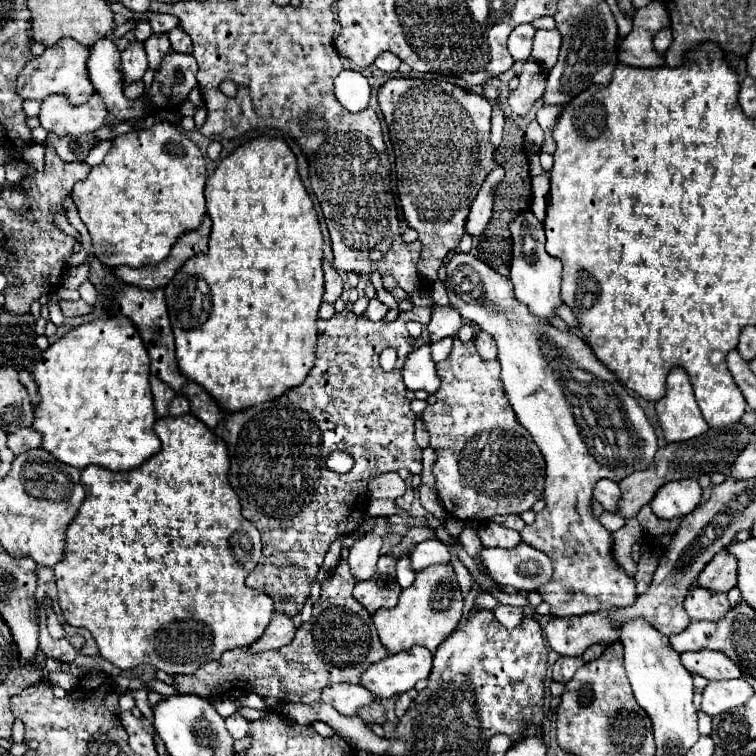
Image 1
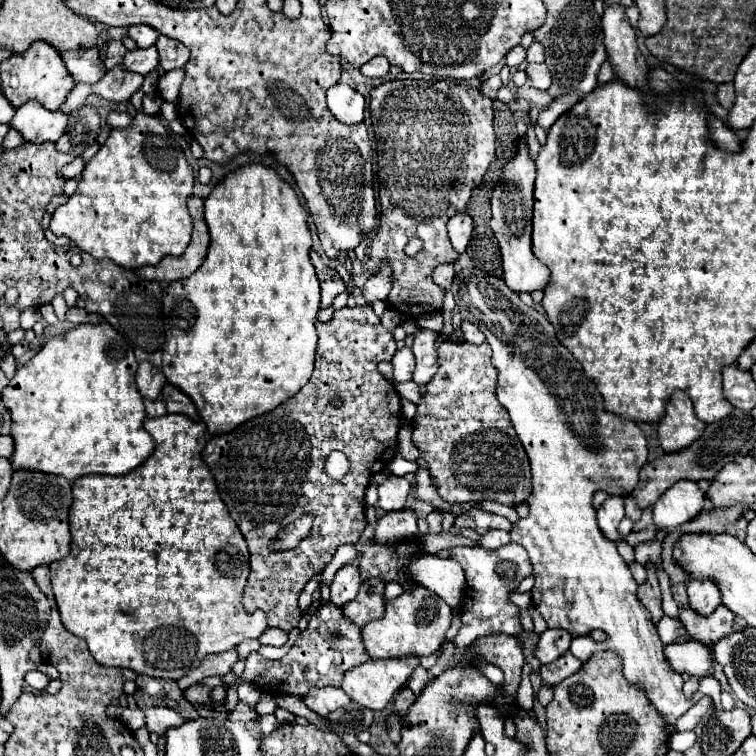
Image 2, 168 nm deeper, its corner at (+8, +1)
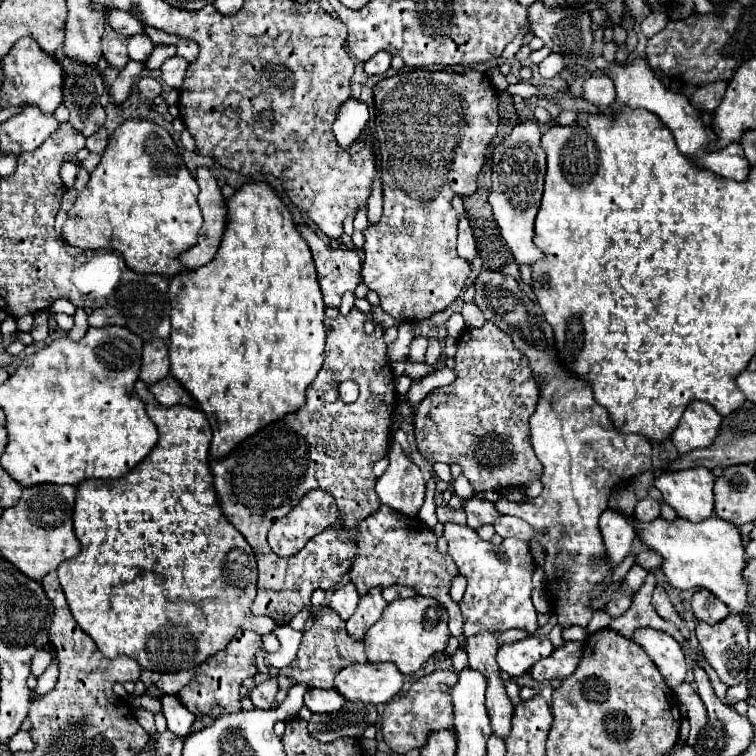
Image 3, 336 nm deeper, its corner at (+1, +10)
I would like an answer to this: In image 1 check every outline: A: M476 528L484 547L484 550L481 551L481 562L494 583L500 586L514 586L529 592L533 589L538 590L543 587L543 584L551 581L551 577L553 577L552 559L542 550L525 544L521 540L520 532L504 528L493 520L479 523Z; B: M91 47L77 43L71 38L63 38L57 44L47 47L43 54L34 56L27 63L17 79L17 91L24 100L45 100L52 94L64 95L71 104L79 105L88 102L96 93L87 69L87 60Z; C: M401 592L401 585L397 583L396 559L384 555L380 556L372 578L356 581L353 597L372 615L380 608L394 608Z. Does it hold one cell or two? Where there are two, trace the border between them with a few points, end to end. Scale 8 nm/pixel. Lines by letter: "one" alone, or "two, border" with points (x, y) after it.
A: two, border (521, 542), (510, 548), (484, 548)
B: one
C: one

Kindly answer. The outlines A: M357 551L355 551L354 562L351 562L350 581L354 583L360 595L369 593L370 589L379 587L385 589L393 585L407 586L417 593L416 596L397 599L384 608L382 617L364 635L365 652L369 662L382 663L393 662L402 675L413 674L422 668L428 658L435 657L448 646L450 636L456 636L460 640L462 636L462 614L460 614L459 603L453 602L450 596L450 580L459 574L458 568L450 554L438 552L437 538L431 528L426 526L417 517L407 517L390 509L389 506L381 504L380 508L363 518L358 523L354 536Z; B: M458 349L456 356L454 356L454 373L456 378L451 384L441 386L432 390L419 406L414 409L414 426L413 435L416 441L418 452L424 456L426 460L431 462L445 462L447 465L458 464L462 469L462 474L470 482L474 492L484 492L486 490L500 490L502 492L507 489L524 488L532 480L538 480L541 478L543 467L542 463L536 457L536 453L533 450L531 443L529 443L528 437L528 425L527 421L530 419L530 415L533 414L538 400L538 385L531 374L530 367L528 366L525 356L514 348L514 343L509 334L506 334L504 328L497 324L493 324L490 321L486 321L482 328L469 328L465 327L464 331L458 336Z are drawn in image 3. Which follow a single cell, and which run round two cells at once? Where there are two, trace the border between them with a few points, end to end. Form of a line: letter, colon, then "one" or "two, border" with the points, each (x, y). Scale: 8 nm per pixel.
A: two, border (417, 595), (435, 597), (440, 602), (448, 614), (447, 626), (450, 635)
B: one

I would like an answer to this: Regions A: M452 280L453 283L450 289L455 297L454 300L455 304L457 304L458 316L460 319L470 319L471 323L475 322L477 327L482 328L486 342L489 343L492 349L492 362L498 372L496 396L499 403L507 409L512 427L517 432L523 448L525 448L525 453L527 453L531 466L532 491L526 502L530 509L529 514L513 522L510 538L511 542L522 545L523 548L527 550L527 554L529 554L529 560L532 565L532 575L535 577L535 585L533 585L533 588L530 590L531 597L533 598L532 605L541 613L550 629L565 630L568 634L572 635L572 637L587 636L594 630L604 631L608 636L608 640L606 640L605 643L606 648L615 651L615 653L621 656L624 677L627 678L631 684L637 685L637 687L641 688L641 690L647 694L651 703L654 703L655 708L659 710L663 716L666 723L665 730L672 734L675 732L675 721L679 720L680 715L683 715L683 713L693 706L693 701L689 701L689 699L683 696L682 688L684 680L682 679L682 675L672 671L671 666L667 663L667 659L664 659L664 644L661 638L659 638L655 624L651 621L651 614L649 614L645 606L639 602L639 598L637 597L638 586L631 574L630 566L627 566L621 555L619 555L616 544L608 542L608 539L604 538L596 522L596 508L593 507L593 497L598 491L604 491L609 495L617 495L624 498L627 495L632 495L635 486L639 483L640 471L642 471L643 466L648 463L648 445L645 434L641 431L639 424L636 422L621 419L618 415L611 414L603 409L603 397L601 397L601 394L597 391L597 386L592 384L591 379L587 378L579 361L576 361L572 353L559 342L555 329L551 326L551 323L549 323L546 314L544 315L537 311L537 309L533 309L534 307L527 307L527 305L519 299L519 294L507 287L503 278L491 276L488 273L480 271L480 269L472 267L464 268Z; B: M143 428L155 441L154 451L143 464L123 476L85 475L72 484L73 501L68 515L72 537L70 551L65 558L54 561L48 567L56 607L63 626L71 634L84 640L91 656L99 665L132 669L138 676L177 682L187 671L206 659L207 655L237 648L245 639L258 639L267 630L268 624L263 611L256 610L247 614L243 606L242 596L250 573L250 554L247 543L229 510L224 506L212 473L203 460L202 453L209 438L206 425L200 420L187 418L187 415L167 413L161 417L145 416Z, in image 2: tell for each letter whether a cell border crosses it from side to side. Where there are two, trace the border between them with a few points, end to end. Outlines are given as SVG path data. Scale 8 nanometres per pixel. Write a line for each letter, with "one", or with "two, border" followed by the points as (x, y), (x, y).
A: one
B: one

